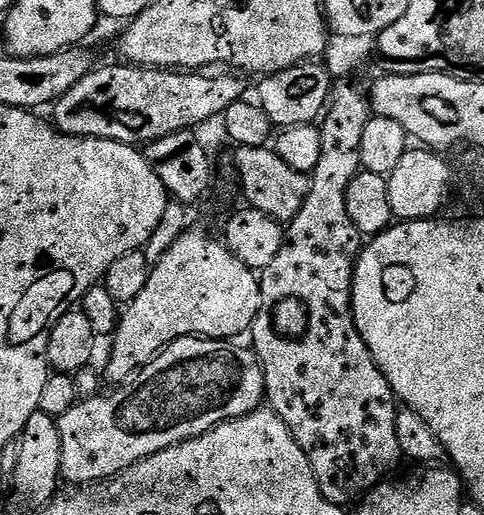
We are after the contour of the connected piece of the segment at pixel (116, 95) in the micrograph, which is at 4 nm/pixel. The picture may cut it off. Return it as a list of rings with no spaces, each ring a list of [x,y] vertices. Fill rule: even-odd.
[[[101,65],[90,76],[74,84],[74,88],[66,92],[66,96],[55,102],[56,129],[79,138],[101,138],[144,148],[149,142],[157,142],[159,138],[183,130],[195,131],[196,126],[203,122],[208,122],[211,118],[219,119],[226,112],[226,108],[230,108],[230,104],[245,97],[245,79],[228,72],[221,73],[224,74],[221,78],[211,78],[208,75],[211,73],[208,72],[119,65]]]

